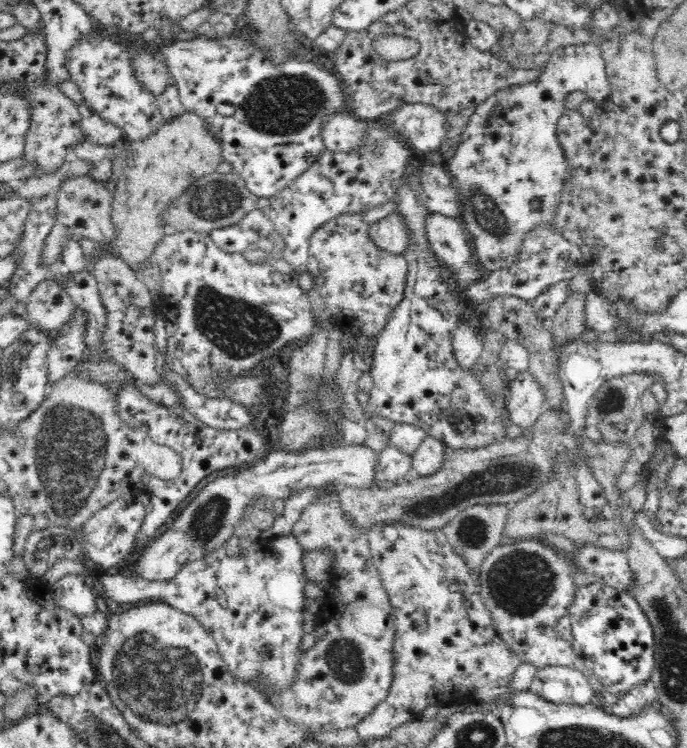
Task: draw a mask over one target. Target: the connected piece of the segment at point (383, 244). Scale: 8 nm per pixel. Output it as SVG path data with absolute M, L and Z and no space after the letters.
M394 212L370 225L370 239L384 251L403 255L409 244L409 229L404 218Z

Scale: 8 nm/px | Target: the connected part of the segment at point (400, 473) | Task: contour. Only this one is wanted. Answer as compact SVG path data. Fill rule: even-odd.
M392 444L379 451L378 455L375 486L388 488L404 481L404 475L413 466L411 455L402 452Z

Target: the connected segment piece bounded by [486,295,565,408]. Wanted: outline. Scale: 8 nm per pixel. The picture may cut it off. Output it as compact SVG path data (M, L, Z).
M498 295L488 299L486 318L490 320L492 328L502 332L507 339L522 342L528 349L528 372L542 385L545 392L547 408L560 408L560 402L565 398L563 384L559 380L558 356L553 344L553 334L546 320L536 316L528 301L516 295Z

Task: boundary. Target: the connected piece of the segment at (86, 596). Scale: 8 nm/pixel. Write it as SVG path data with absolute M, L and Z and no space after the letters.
M65 575L55 583L50 594L58 606L72 611L79 619L91 617L99 611L92 588L84 583L84 577L80 575Z

